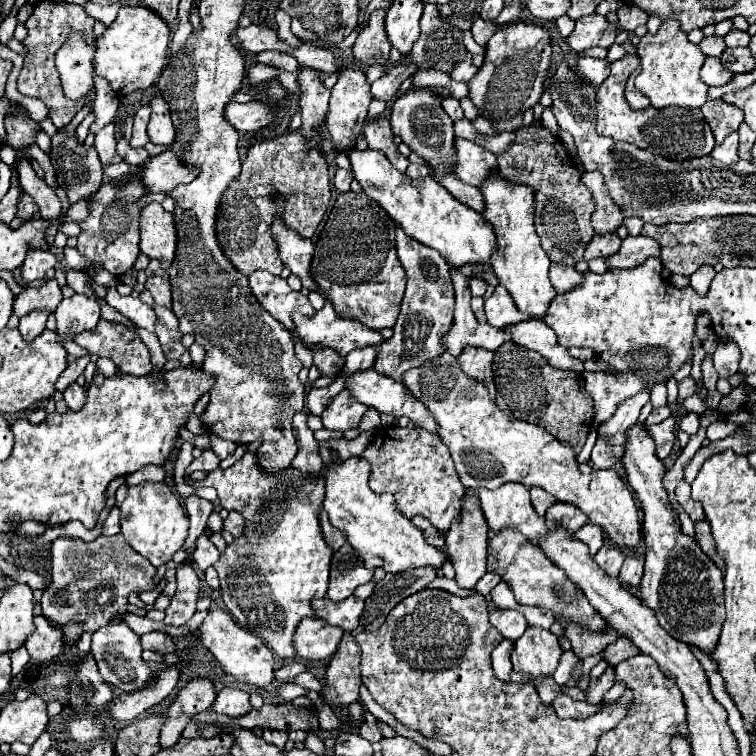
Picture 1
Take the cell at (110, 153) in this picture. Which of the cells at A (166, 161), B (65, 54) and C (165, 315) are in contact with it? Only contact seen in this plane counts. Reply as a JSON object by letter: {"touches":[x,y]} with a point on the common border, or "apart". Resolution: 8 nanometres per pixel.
{"A":"apart","B":"apart","C":"apart"}

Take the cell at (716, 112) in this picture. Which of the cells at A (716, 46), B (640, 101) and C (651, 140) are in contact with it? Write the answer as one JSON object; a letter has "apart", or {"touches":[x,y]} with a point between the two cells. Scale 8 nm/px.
{"A":"apart","B":"apart","C":{"touches":[708,126]}}

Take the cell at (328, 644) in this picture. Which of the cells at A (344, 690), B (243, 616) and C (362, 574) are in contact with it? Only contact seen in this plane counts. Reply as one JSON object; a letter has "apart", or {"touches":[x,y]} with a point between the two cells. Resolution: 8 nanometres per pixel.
{"A":{"touches":[339,643]},"B":{"touches":[295,630]},"C":"apart"}

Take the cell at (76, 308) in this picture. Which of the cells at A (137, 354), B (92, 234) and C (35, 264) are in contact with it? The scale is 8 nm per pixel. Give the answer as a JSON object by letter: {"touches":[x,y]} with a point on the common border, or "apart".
{"A":{"touches":[86,330]},"B":"apart","C":"apart"}

